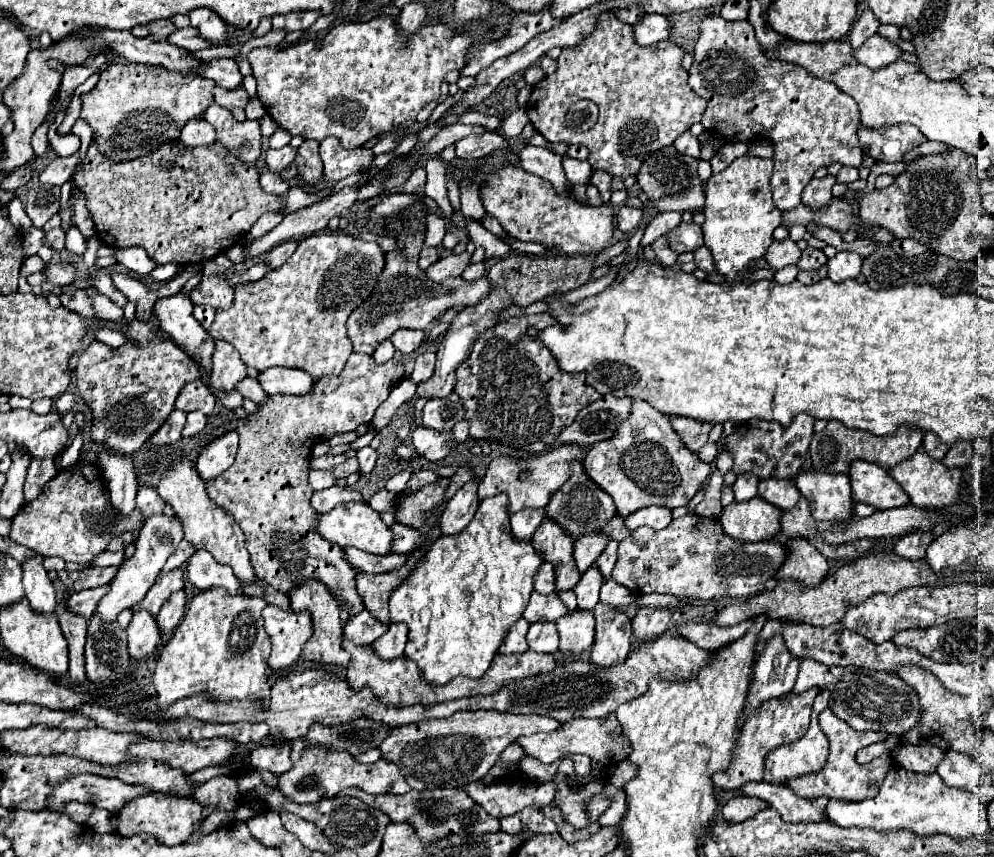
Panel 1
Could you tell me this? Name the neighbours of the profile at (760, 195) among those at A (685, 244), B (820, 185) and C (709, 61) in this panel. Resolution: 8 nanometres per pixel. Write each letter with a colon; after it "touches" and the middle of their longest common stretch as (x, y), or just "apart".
A: touches (702, 234)
B: apart
C: touches (770, 189)

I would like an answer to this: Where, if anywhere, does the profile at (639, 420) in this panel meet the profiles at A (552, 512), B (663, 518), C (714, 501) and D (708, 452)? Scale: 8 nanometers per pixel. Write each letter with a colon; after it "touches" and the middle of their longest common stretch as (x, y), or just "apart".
A: touches (600, 487)
B: touches (648, 506)
C: touches (707, 480)
D: touches (702, 460)

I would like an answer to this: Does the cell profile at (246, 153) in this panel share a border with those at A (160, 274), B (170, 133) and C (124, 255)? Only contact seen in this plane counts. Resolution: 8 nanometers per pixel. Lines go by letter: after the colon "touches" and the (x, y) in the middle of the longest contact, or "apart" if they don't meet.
A: apart
B: touches (206, 110)
C: apart

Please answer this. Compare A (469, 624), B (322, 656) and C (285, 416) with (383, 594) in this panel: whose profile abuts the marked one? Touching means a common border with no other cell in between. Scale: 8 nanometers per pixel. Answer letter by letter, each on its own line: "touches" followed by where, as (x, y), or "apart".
A: touches (395, 588)
B: apart
C: touches (358, 592)

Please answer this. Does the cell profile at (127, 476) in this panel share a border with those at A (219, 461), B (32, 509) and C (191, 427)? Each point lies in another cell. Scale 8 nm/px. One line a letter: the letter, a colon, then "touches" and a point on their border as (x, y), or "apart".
A: apart
B: touches (110, 501)
C: apart

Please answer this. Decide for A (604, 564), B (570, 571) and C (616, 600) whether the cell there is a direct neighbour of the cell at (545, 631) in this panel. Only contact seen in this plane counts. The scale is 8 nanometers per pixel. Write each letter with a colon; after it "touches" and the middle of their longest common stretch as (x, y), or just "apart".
A: apart
B: apart
C: apart

